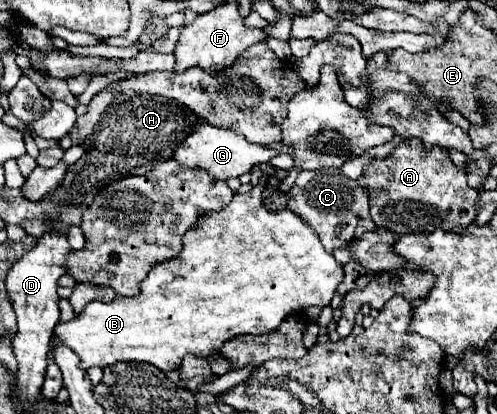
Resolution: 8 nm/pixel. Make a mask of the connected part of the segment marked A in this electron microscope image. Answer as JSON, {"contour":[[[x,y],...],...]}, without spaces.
{"contour":[[[417,138],[403,140],[393,154],[371,160],[363,172],[369,190],[371,220],[395,234],[419,234],[435,228],[461,232],[477,216],[479,190],[467,184],[467,168],[457,168],[445,150],[427,150]]]}

